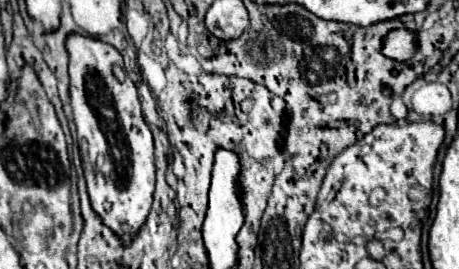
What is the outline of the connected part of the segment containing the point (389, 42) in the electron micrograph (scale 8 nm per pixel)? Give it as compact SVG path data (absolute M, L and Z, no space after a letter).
M390 30L384 40L382 40L382 48L380 52L390 58L390 60L398 60L398 62L406 62L410 60L410 56L414 56L414 52L418 50L418 34L414 30Z

